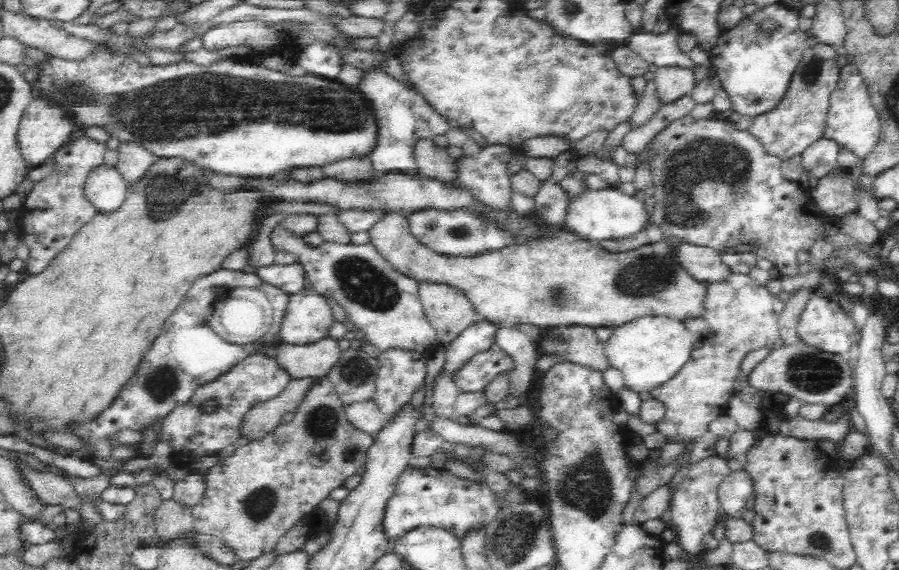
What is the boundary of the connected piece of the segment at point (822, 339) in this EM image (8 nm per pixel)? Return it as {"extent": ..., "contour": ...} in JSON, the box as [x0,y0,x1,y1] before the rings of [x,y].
{"extent":[797,295,858,355],"contour":[[[817,295],[808,300],[797,327],[799,340],[824,352],[847,355],[858,342],[855,322],[838,302]]]}

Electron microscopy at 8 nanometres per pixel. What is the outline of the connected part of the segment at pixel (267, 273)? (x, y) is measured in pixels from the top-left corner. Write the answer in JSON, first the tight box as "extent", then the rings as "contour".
{"extent":[254,262,304,294],"contour":[[[298,262],[292,264],[269,264],[257,266],[254,270],[258,278],[272,286],[285,290],[288,294],[294,294],[304,288],[302,265]]]}

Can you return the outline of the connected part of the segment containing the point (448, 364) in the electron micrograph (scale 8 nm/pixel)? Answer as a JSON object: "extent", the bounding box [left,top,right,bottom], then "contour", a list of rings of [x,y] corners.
{"extent":[443,318,502,374],"contour":[[[478,318],[475,324],[466,328],[449,346],[445,346],[446,358],[443,367],[453,374],[471,354],[488,350],[495,343],[498,330],[502,326],[499,322]]]}

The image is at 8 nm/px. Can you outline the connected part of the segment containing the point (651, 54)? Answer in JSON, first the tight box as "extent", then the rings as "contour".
{"extent":[626,27,696,70],"contour":[[[675,27],[668,30],[666,34],[638,32],[630,35],[626,46],[648,62],[648,65],[653,64],[658,68],[678,66],[693,70],[696,65],[678,47],[677,36],[679,33]]]}

